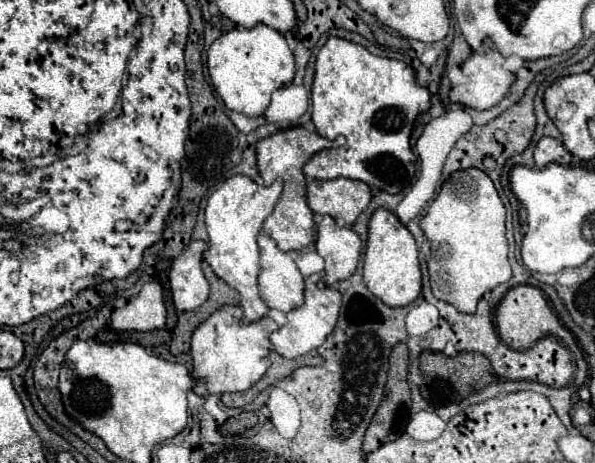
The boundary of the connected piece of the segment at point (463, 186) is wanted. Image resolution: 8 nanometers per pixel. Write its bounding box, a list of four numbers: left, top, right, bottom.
[421,168,509,314]

